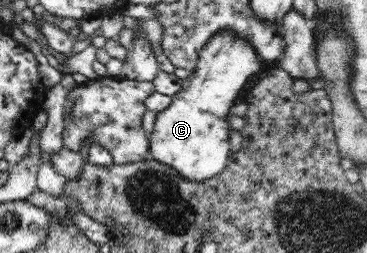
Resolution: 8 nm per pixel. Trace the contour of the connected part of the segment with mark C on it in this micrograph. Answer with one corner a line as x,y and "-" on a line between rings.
228,29
213,33
198,52
198,61
190,77
183,79
181,90
172,97
171,104
157,114
154,131
149,137
153,158
176,169
183,177
192,181
202,181
220,173
231,155
230,130
232,127
228,123
228,117
232,115
234,101
238,101
248,81
254,79
263,68
262,58
246,38

